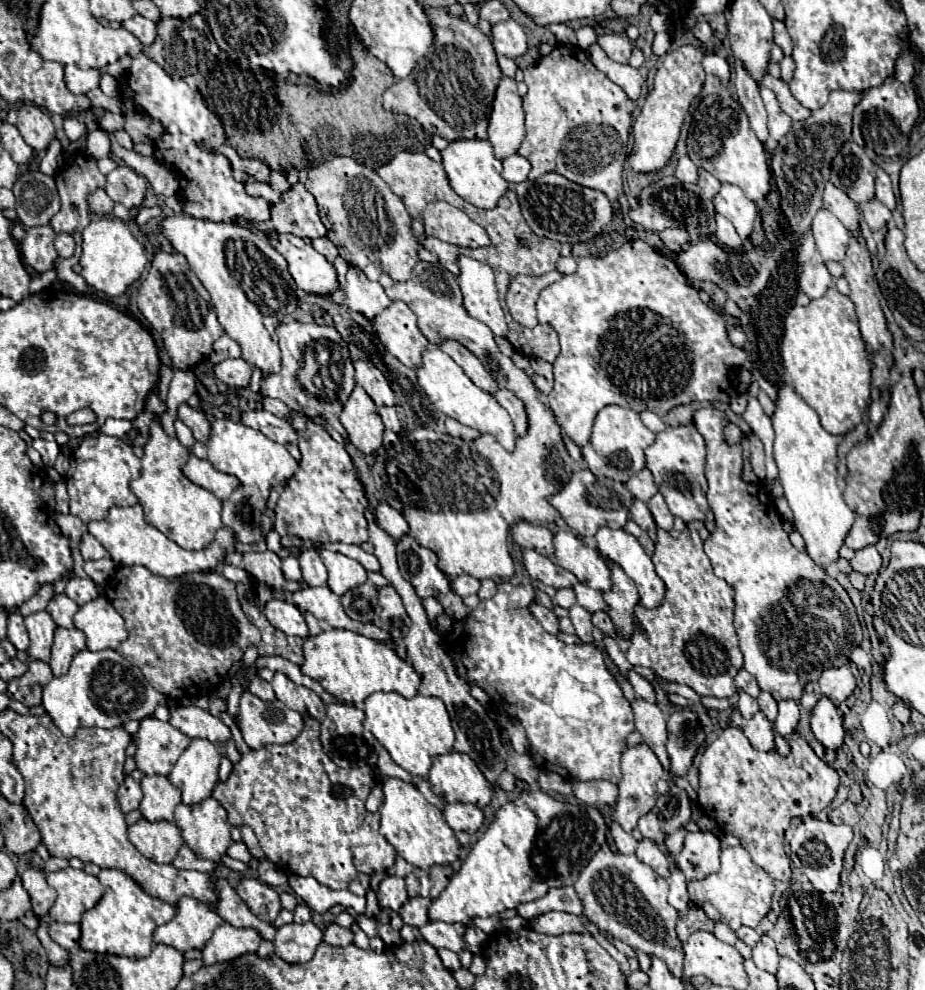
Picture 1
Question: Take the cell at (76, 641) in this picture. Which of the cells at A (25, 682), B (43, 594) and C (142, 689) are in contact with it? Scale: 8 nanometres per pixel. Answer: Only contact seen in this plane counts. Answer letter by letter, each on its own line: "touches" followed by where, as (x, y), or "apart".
A: touches (50, 669)
B: apart
C: touches (70, 663)

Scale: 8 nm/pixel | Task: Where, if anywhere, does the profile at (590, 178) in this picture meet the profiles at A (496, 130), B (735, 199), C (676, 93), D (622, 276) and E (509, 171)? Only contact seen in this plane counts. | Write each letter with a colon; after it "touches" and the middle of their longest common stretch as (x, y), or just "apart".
A: touches (523, 125)
B: apart
C: touches (631, 126)
D: apart
E: touches (528, 162)

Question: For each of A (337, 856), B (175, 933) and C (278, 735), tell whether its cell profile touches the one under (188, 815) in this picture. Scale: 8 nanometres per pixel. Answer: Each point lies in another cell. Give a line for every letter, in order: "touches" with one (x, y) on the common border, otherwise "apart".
A: touches (224, 810)
B: apart
C: apart

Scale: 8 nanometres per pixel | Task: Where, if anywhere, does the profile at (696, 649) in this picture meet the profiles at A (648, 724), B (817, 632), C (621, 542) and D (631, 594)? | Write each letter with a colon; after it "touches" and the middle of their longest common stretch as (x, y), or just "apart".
A: apart
B: touches (733, 601)
C: touches (662, 582)
D: touches (633, 620)

